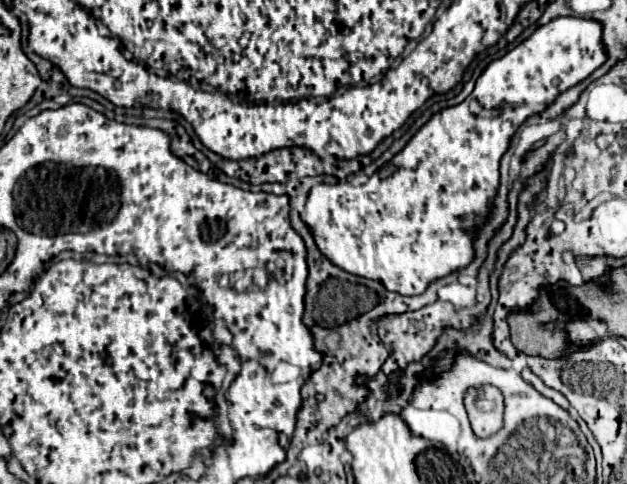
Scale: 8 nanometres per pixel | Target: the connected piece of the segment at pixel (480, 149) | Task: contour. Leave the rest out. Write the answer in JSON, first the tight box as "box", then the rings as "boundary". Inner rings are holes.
{"box":[302,17,606,295],"boundary":[[[556,17],[552,19],[550,23],[538,27],[526,41],[522,41],[518,47],[514,47],[510,53],[506,53],[504,57],[492,61],[484,73],[480,75],[480,79],[476,81],[476,87],[474,87],[474,101],[480,103],[482,107],[482,115],[476,115],[474,111],[470,111],[470,99],[456,105],[456,107],[448,107],[440,113],[436,113],[414,137],[412,141],[386,165],[382,167],[380,171],[376,171],[366,185],[360,185],[360,187],[352,187],[350,183],[336,183],[336,185],[316,185],[312,187],[310,195],[308,195],[308,201],[306,201],[306,207],[302,211],[302,221],[312,229],[312,235],[316,239],[316,245],[318,249],[334,263],[338,265],[340,269],[352,273],[352,275],[358,275],[358,277],[364,277],[364,279],[376,279],[380,283],[384,283],[384,287],[388,291],[396,291],[396,293],[402,293],[402,295],[420,295],[426,291],[426,287],[436,281],[436,279],[442,279],[458,269],[464,269],[468,267],[472,261],[474,261],[474,239],[476,239],[476,225],[480,227],[482,223],[488,221],[490,213],[492,213],[492,207],[494,207],[494,199],[496,199],[496,193],[498,193],[498,187],[500,187],[500,159],[502,155],[508,151],[510,147],[510,139],[514,137],[516,129],[532,115],[540,115],[548,105],[554,103],[554,99],[564,93],[566,89],[574,87],[576,83],[584,81],[588,75],[592,75],[600,65],[604,65],[606,61],[606,47],[604,47],[604,41],[602,41],[602,23],[600,21],[594,21],[594,19],[584,19],[584,17]]]}

